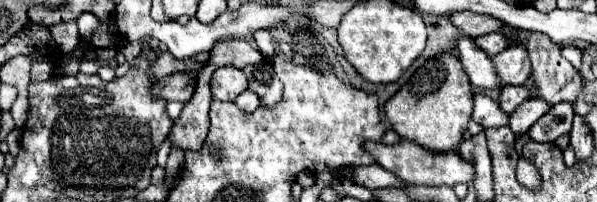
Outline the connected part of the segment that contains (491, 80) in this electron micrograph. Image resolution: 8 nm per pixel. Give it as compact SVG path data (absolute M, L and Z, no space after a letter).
M460 38L454 44L454 50L458 52L458 58L466 70L466 74L470 76L470 82L476 88L488 88L488 90L496 90L502 88L502 80L498 78L492 58L482 52L474 40L470 38Z

